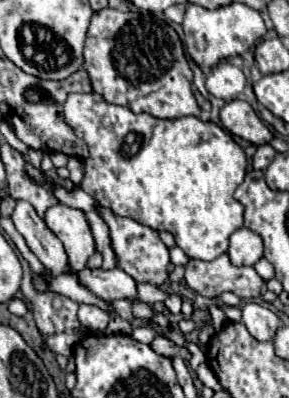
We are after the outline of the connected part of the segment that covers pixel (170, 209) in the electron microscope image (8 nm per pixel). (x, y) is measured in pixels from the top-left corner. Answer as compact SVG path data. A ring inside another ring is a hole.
M71 93L65 101L65 111L63 111L63 117L65 117L65 123L75 131L77 137L81 137L85 143L87 143L87 149L89 149L89 159L85 159L85 177L81 181L81 189L85 189L101 207L109 207L115 215L119 217L129 217L129 219L135 219L143 225L149 225L151 229L157 229L157 231L169 231L175 235L175 241L177 245L187 253L189 259L203 259L203 261L211 261L215 257L219 257L221 253L227 251L229 247L229 237L233 231L237 231L239 227L243 227L243 205L233 197L237 185L243 181L245 177L245 169L247 169L247 157L245 157L245 151L233 141L231 133L225 131L223 127L211 123L211 121L201 121L199 117L193 117L193 115L187 115L187 117L177 117L177 119L157 119L149 113L133 113L129 107L119 107L119 105L113 105L113 103L107 103L99 93ZM133 133L135 135L135 145L127 145L125 139L127 135Z

